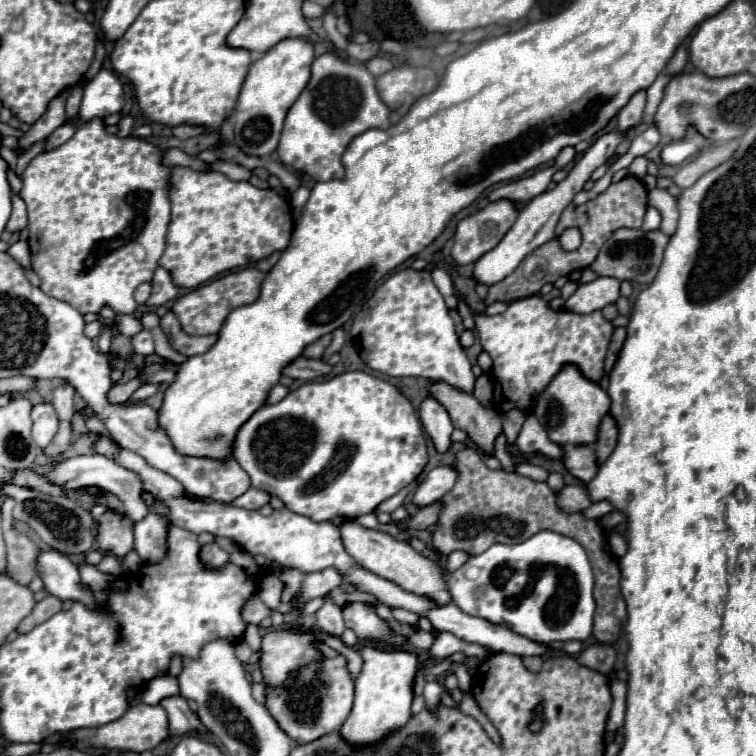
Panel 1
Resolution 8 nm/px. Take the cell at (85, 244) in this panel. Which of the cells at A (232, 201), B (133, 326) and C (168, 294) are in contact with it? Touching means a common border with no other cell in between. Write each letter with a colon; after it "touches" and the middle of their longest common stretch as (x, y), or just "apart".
A: touches (170, 217)
B: touches (124, 313)
C: touches (153, 274)

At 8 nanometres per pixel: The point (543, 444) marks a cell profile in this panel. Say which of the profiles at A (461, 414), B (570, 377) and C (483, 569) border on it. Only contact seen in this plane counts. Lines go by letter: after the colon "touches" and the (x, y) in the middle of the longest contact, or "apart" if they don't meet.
A: apart
B: touches (544, 429)
C: apart

